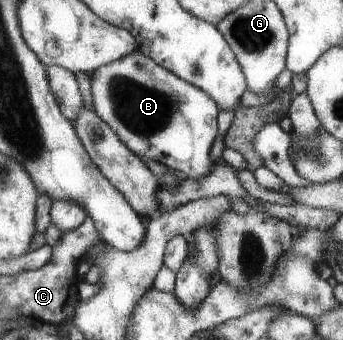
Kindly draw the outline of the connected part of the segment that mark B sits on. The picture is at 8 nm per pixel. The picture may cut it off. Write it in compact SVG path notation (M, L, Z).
M138 48L120 59L100 66L91 74L92 109L136 155L142 159L156 160L173 170L180 170L188 179L199 180L211 172L211 165L215 164L215 161L211 161L209 152L215 137L218 136L220 110L204 90L163 68L154 59L139 52Z

